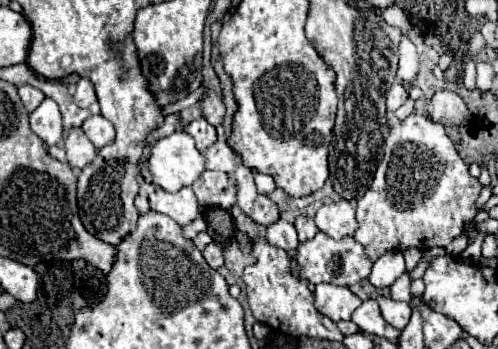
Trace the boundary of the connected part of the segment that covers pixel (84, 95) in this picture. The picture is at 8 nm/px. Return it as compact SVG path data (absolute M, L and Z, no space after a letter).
M82 77L76 85L76 93L74 93L74 103L78 107L90 107L94 101L96 101L96 91L94 91L94 85L90 79Z

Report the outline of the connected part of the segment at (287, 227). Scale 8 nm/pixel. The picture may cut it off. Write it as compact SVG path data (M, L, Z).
M283 219L267 228L266 238L272 245L284 250L296 249L299 244L294 225Z

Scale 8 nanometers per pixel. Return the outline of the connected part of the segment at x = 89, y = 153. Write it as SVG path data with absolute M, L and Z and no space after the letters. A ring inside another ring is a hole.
M72 129L70 131L70 135L64 141L64 149L66 149L68 163L72 167L80 167L80 169L86 167L96 155L94 145L90 143L90 139L84 135L82 129Z

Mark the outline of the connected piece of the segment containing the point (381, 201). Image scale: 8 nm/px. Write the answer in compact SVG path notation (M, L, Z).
M412 113L404 121L396 123L390 129L390 135L384 143L384 159L374 173L374 181L356 207L358 229L354 239L364 245L366 255L376 261L386 251L406 251L406 249L432 249L446 247L454 237L462 233L462 227L472 221L478 213L478 195L482 191L480 179L468 173L456 143L448 139L444 125L434 123L426 115Z

